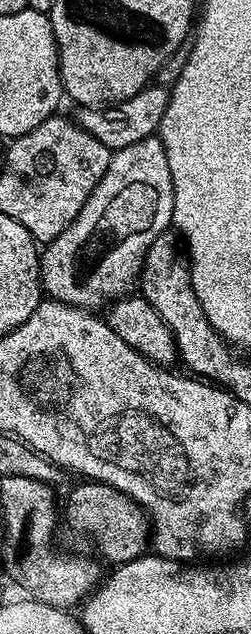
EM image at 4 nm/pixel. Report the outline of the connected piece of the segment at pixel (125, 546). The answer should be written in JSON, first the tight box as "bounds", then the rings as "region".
{"bounds":[63,483,151,564],"region":[[[78,483],[81,484],[70,489],[69,500],[66,503],[64,500],[63,503],[64,526],[66,523],[75,534],[86,535],[98,551],[96,554],[106,564],[129,563],[132,559],[139,559],[146,554],[151,543],[151,524],[144,507],[140,507],[134,499],[106,483]]]}

